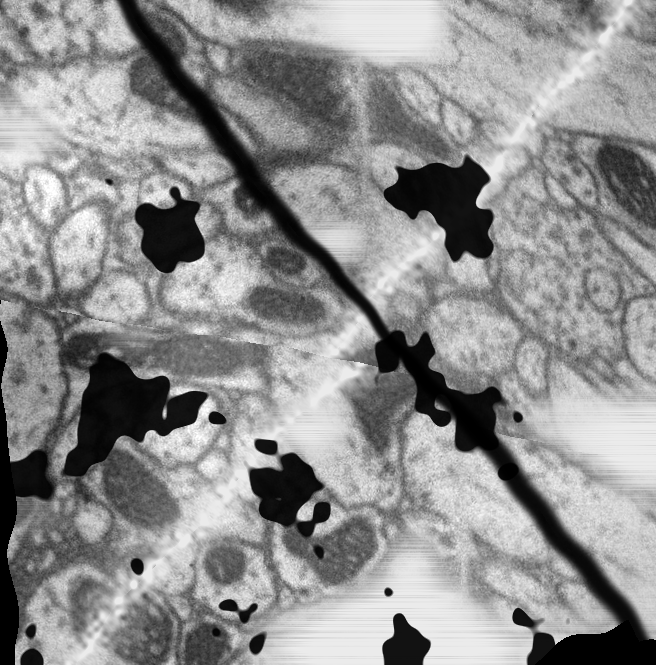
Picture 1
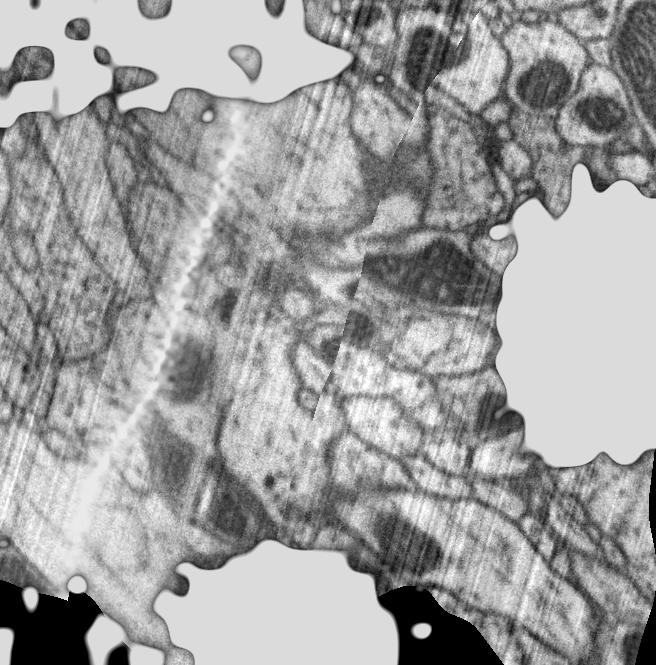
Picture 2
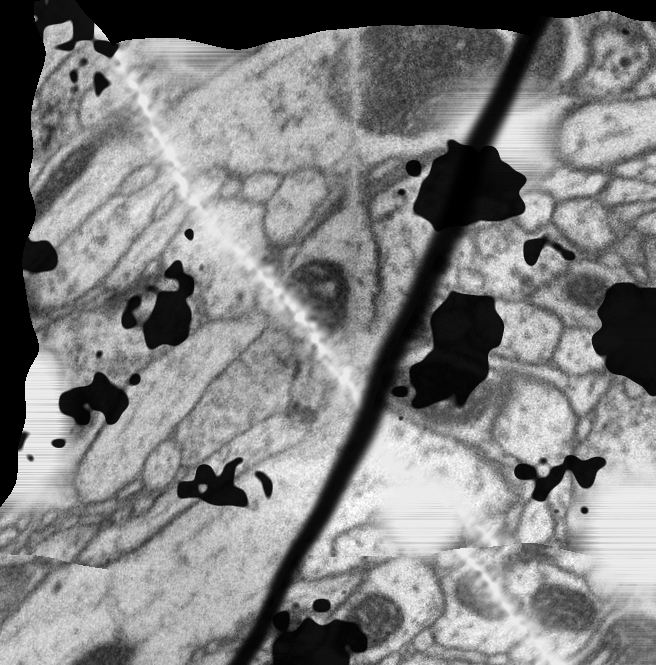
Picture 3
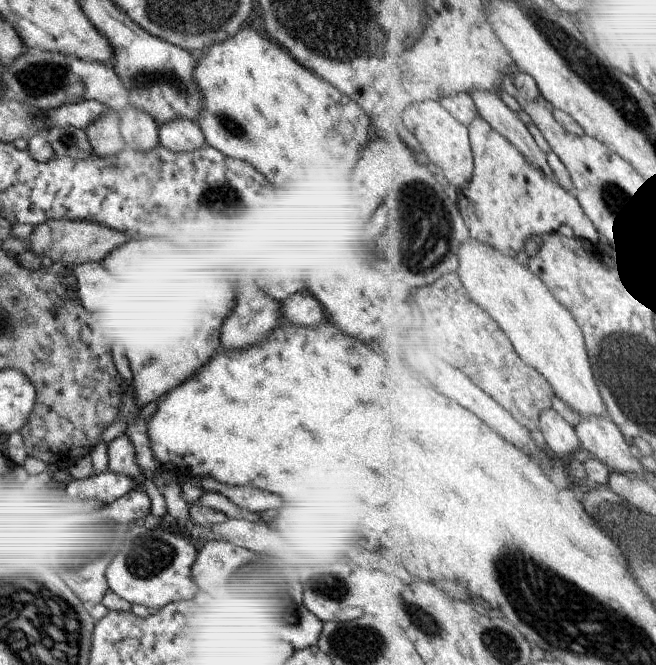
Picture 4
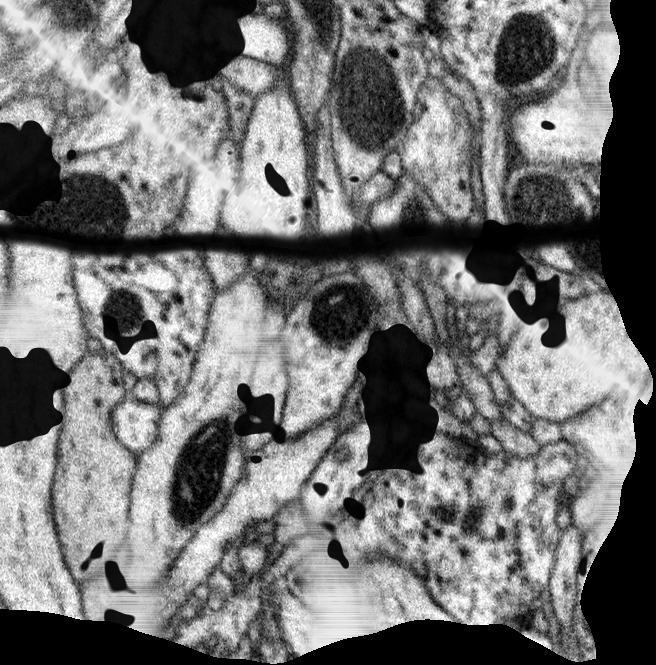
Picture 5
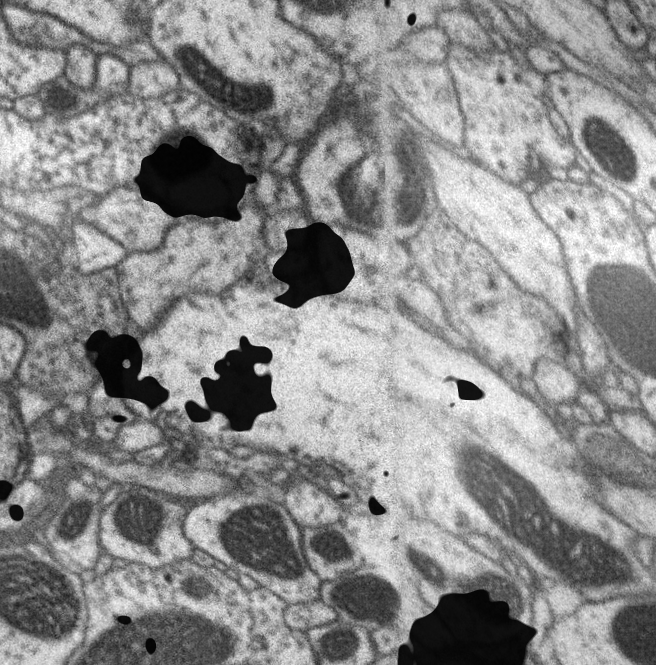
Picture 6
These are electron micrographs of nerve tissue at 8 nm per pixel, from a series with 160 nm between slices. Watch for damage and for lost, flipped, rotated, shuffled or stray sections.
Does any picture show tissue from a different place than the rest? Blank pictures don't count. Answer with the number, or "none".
5

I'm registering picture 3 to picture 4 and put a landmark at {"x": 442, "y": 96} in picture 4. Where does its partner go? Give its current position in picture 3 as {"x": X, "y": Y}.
{"x": 302, "y": 168}

